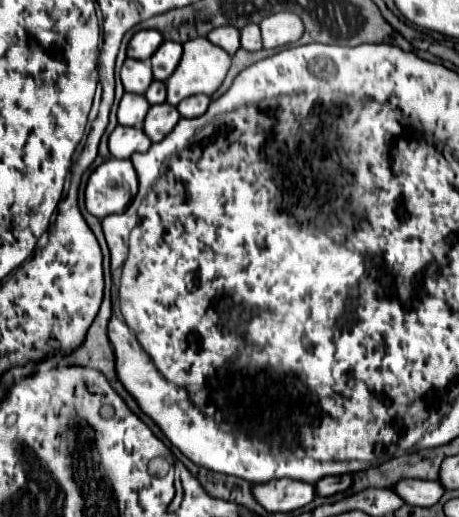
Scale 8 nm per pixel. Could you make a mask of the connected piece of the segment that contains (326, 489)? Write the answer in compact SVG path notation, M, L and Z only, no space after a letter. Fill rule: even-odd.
M338 475L338 477L324 477L316 481L314 489L316 489L316 495L334 495L334 493L348 489L350 485L352 485L350 475Z

